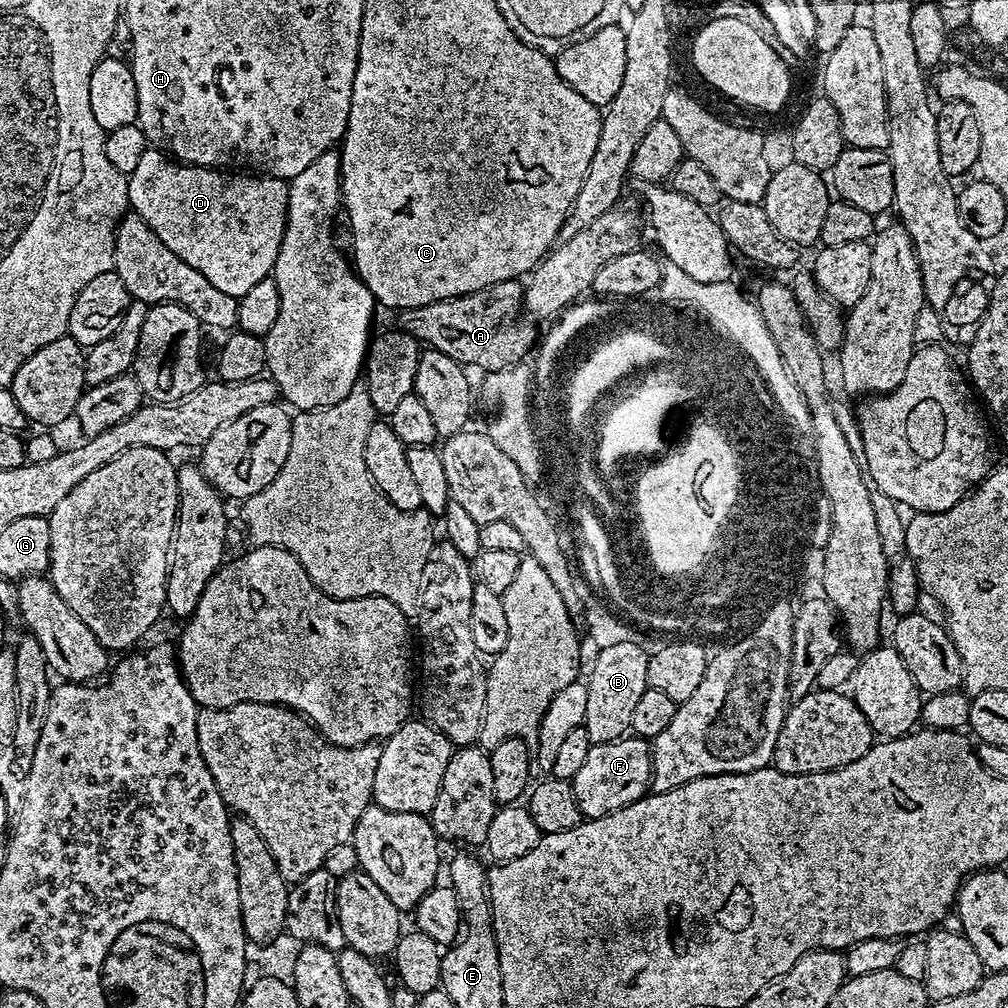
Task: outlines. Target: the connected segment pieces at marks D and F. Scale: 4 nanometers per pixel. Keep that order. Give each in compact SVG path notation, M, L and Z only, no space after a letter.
M149 146L138 166L134 166L128 176L128 203L131 211L142 217L152 227L154 234L161 236L170 250L174 250L174 254L204 260L202 271L212 283L231 286L237 293L243 294L254 286L254 282L262 282L262 278L273 275L278 250L288 226L288 189L285 181L273 176L197 168L177 162L161 149Z
M628 734L621 739L611 740L605 744L593 744L590 754L586 754L586 762L582 762L578 774L573 776L571 781L582 814L590 820L608 816L612 812L622 810L644 799L652 782L652 749L649 741L635 734Z

